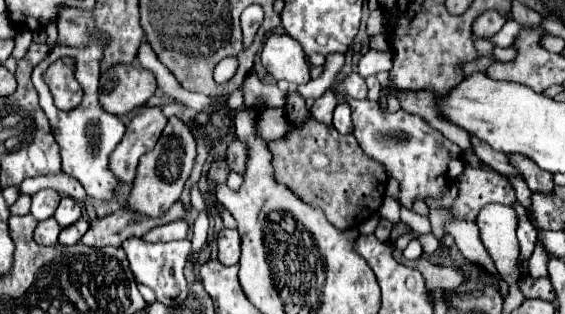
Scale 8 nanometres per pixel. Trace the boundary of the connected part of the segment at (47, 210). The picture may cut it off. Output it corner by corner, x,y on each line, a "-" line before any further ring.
46,188
46,190
40,190
32,196
32,208
30,208
30,214
36,218
36,220
46,220
54,214
54,210
58,208
58,202
60,202
60,194
52,188

